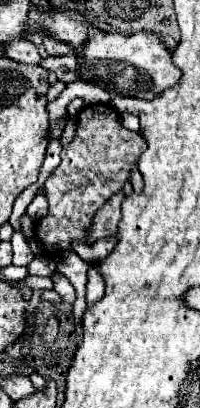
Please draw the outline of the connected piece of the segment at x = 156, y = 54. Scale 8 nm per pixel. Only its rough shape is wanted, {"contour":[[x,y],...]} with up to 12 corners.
{"contour":[[95,30],[77,56],[89,84],[157,98],[181,70],[153,32]]}

